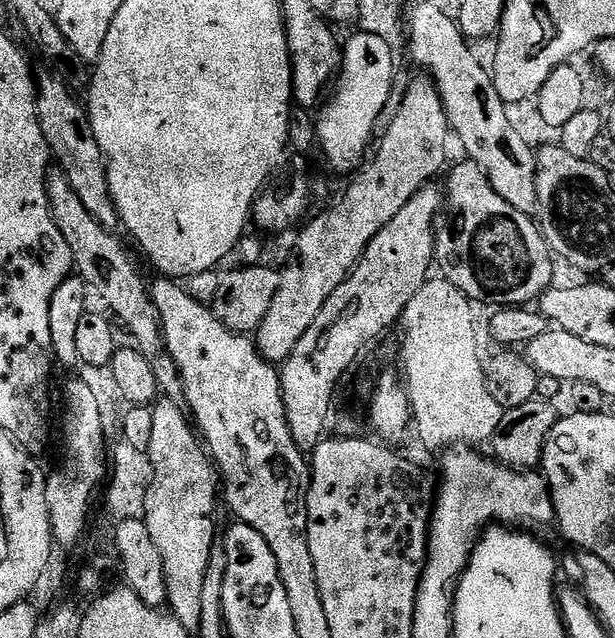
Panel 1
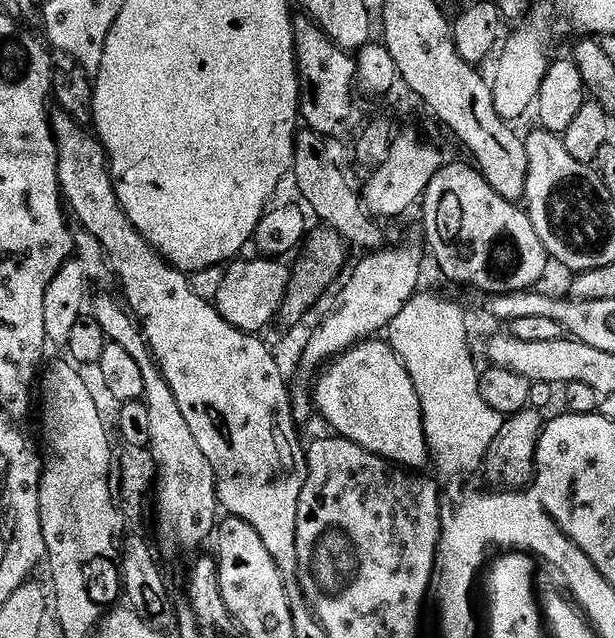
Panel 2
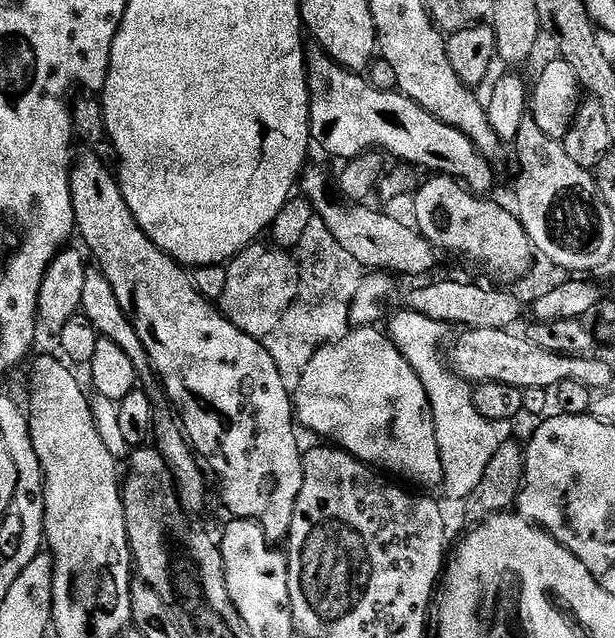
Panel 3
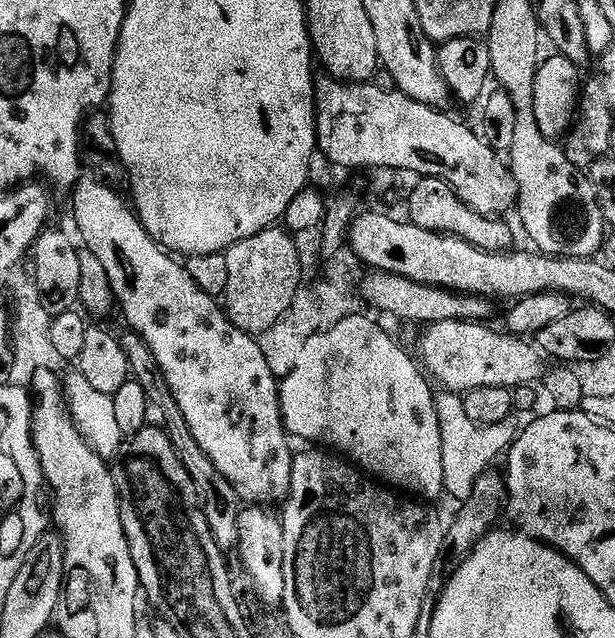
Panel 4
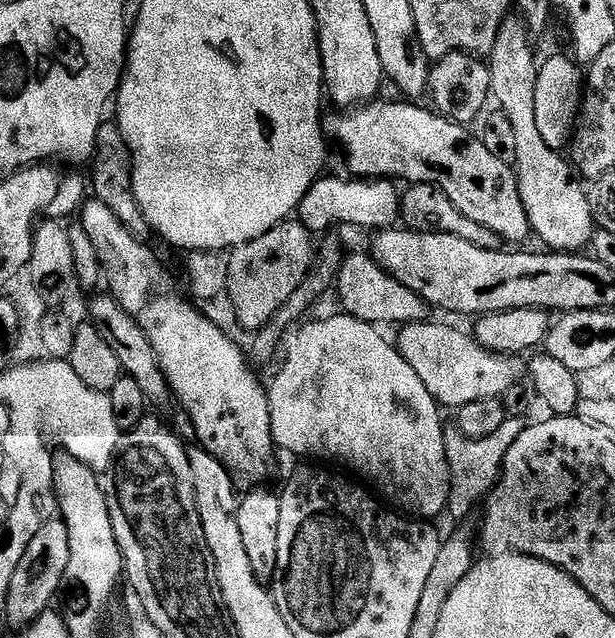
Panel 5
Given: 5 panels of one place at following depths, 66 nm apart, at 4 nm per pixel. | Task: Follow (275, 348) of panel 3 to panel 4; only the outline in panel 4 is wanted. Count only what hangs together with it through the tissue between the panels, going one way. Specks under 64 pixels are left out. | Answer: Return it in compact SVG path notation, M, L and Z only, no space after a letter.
M348 248L332 260L327 268L330 269L322 273L316 282L307 283L300 288L290 310L258 338L260 349L266 355L266 362L278 380L283 380L291 374L310 338L332 329L353 311L356 287L362 274L360 259Z

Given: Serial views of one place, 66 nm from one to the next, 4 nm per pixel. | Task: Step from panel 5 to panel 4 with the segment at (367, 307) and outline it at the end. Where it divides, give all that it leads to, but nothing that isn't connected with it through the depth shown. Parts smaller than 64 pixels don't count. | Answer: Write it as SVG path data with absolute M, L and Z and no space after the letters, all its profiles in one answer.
M369 271L359 281L358 292L372 308L393 316L396 320L409 320L412 324L427 326L438 322L450 322L451 320L470 320L473 322L491 321L491 299L483 296L465 296L459 292L447 292L445 288L430 288L425 284L410 282L401 276L391 276L388 272Z

